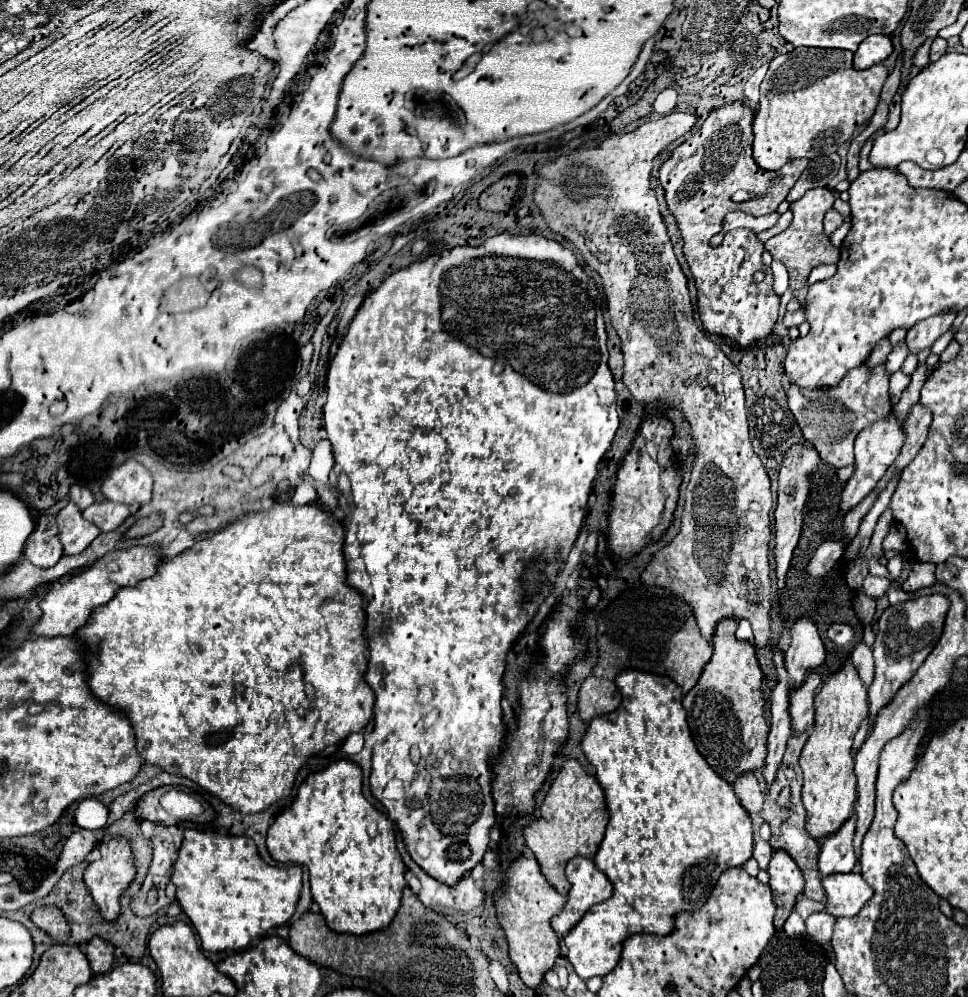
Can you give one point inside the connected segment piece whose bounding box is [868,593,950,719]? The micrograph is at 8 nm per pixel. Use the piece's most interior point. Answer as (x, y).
(907, 632)

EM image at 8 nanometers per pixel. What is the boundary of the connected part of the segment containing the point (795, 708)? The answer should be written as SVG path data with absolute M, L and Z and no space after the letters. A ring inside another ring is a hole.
M810 673L802 687L790 693L790 715L792 715L792 735L806 733L814 725L814 693L820 685L818 673Z

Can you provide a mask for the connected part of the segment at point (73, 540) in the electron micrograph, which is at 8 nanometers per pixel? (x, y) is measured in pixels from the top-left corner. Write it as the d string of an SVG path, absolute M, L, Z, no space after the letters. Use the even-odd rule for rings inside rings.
M72 501L56 515L56 521L60 527L58 537L64 545L66 555L82 553L100 535L100 531L94 527L94 523L88 523L82 517L82 511Z

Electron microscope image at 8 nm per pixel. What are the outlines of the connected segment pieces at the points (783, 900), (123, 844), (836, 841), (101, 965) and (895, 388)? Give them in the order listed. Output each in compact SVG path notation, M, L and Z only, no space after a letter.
M776 851L772 855L768 875L770 875L768 885L772 889L772 899L776 905L774 925L780 931L784 921L788 919L790 911L794 909L796 897L804 889L804 877L802 877L798 865L788 855L784 855L784 851Z
M112 837L106 843L98 845L98 855L92 857L90 865L84 871L84 883L98 907L98 913L104 921L112 923L118 919L120 915L120 897L122 893L128 889L128 885L132 883L136 875L136 863L134 863L134 853L130 847L130 841L126 837Z
M852 815L840 831L822 841L818 857L818 871L822 877L832 873L850 873L856 867L856 857L852 847L854 831L856 831L856 815Z
M94 937L86 945L86 957L88 957L90 969L94 975L108 973L112 969L112 963L114 963L114 947L110 943L106 943L104 939Z
M896 371L890 375L890 403L892 403L892 407L900 401L900 395L908 387L908 383L910 383L910 375L904 375L902 371Z

